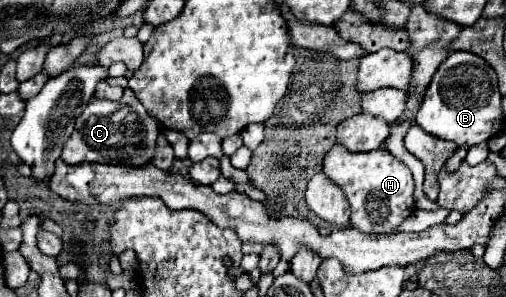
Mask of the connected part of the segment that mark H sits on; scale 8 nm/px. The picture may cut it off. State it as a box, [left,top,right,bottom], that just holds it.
[323,145,415,235]

